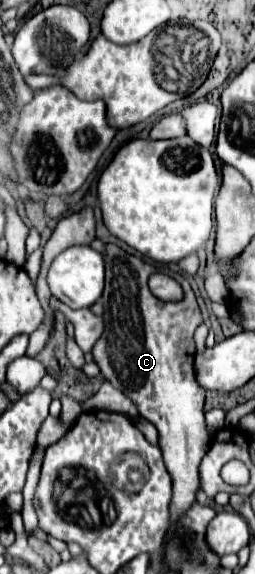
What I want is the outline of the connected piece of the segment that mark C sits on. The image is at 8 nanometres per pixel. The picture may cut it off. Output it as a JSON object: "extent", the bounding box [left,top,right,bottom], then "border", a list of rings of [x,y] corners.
{"extent":[93,244,211,538],"border":[[[107,244],[107,250],[105,250],[105,292],[103,292],[103,298],[101,298],[101,300],[103,300],[103,306],[105,306],[105,312],[103,312],[105,332],[103,332],[103,336],[99,338],[99,342],[95,344],[95,348],[93,348],[93,356],[95,356],[97,366],[101,368],[101,374],[105,376],[105,380],[109,380],[109,382],[111,382],[117,390],[121,390],[123,394],[127,394],[127,396],[137,404],[141,416],[143,416],[145,420],[149,420],[151,424],[155,424],[155,428],[159,430],[159,448],[161,448],[161,452],[163,452],[165,466],[167,466],[167,470],[169,470],[169,474],[171,474],[171,478],[173,478],[173,498],[171,498],[171,508],[169,508],[169,510],[171,510],[171,524],[169,524],[169,530],[167,530],[167,534],[165,534],[165,538],[169,538],[169,534],[173,534],[173,526],[177,526],[177,522],[181,520],[181,510],[189,510],[189,506],[193,506],[193,502],[197,502],[197,490],[199,490],[199,486],[201,486],[201,482],[199,482],[199,462],[201,462],[201,458],[203,458],[203,456],[207,454],[207,450],[209,450],[211,436],[209,436],[209,432],[207,432],[207,428],[205,428],[205,416],[203,416],[205,390],[197,384],[197,380],[195,380],[195,370],[193,370],[193,358],[195,358],[193,332],[195,332],[195,328],[203,322],[201,310],[199,310],[199,306],[197,306],[197,300],[195,300],[195,294],[193,294],[189,282],[187,282],[181,274],[175,274],[175,280],[177,280],[177,282],[181,284],[181,288],[183,288],[183,298],[181,298],[179,302],[163,302],[163,300],[155,298],[155,296],[151,294],[149,286],[147,286],[149,276],[155,274],[155,272],[157,272],[155,266],[143,262],[141,258],[137,260],[135,256],[127,254],[125,250],[121,250],[121,248],[115,246],[115,244]]]}

